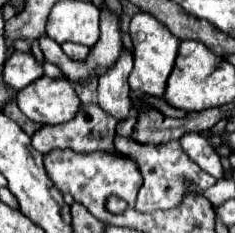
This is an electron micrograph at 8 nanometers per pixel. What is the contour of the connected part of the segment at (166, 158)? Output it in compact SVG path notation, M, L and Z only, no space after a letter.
M115 137L115 149L119 153L131 155L131 159L135 159L143 175L143 185L137 197L137 211L143 211L143 213L151 213L157 209L171 209L180 205L183 196L187 193L185 187L187 181L195 183L199 189L207 189L217 181L185 154L178 140L163 143L163 145L139 145L139 143L133 143L129 137Z

